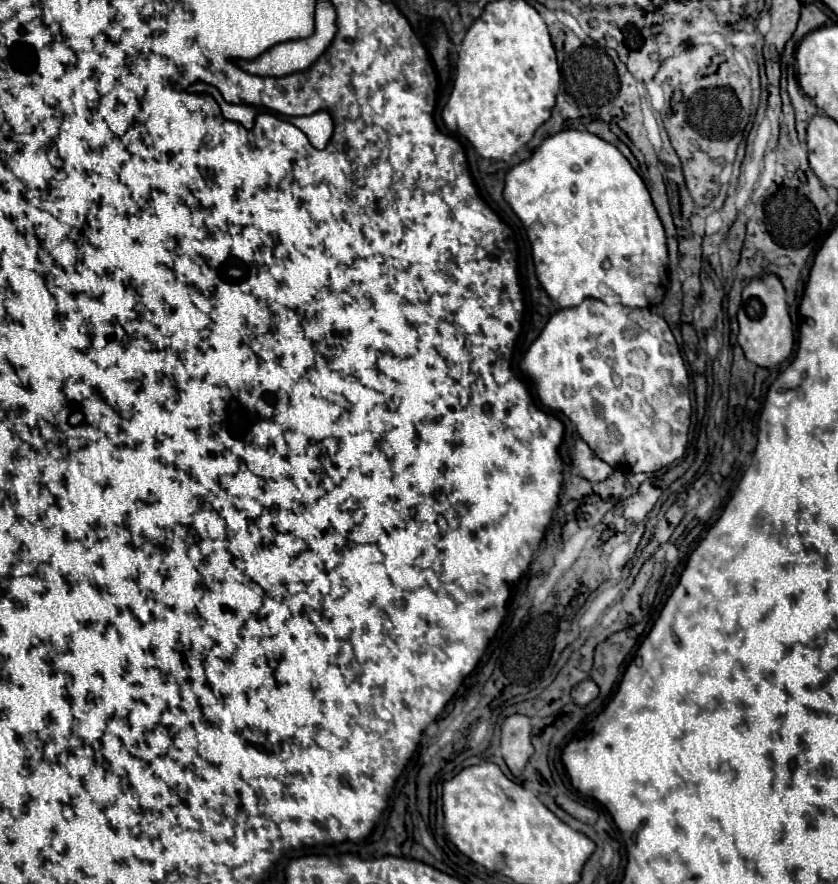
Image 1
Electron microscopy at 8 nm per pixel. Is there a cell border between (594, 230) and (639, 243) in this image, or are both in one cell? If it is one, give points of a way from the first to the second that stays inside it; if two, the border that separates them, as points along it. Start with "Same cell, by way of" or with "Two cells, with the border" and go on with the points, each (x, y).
Same cell, by way of (629, 248)

